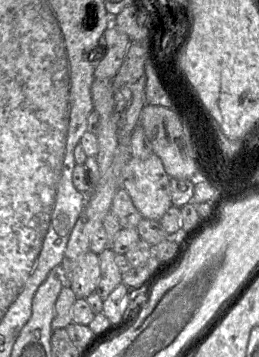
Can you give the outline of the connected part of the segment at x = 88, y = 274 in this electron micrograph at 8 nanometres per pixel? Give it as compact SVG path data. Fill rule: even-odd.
M89 250L81 258L77 267L72 271L69 282L66 283L77 298L86 298L96 290L101 275L98 255Z

